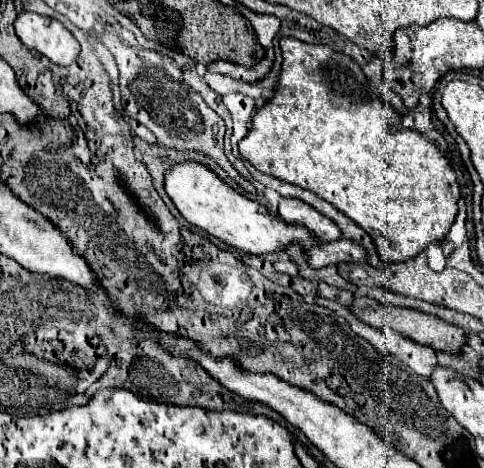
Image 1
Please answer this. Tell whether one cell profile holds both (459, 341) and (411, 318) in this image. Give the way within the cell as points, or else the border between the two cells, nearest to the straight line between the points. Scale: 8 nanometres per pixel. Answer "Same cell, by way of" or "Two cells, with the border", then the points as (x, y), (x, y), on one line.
Same cell, by way of (456, 343)

